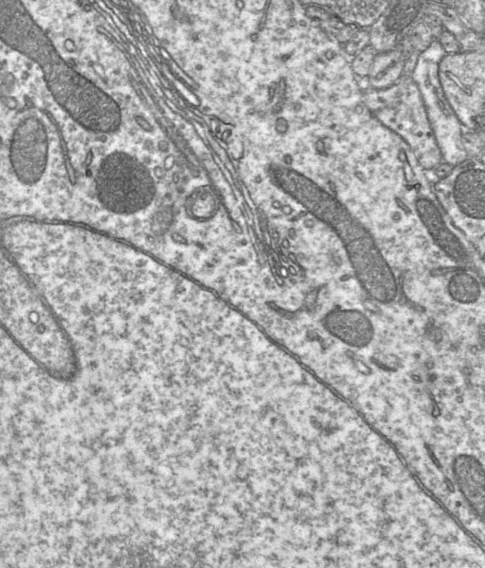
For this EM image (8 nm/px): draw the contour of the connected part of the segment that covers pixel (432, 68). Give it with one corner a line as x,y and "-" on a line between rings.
434,39
430,46
420,53
416,67
410,77
416,83
421,93
429,121
442,154
442,162
447,162
454,167
468,159
468,154
462,143
462,133
463,128
465,130
469,129
466,129
459,121
448,103
439,81
438,64
446,54
447,52
439,41

